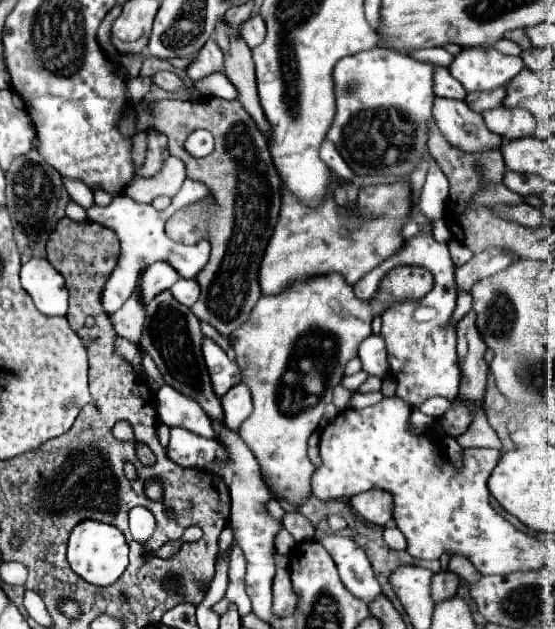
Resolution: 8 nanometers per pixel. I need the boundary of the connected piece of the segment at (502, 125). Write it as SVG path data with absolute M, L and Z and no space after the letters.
M496 107L496 109L484 111L482 117L484 117L488 129L492 133L504 137L506 141L534 135L534 127L536 127L534 115L522 107L514 107L514 109Z

